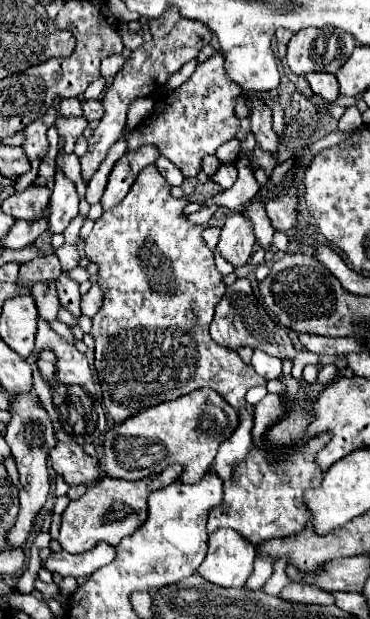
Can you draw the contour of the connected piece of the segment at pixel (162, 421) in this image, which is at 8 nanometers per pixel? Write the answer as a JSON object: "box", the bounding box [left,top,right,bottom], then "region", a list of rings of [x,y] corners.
{"box":[103,388,239,484],"region":[[[199,388],[177,400],[147,408],[107,430],[103,440],[103,470],[109,478],[141,480],[159,474],[165,466],[179,464],[183,466],[179,482],[195,484],[211,468],[219,444],[233,434],[237,424],[239,418],[233,406],[215,390]]]}

